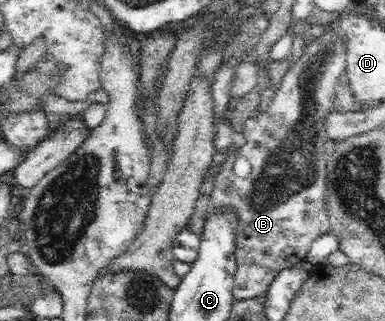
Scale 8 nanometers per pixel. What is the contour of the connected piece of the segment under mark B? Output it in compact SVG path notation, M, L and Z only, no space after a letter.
M328 22L324 30L317 33L316 40L312 40L310 44L306 45L303 50L303 55L287 70L282 77L280 86L278 86L275 92L272 102L270 102L266 111L255 114L253 117L248 118L243 123L243 135L246 142L243 147L240 147L236 152L232 153L227 160L221 164L218 174L215 177L215 186L212 190L212 194L209 196L199 196L199 200L195 204L194 214L187 225L192 233L198 237L201 236L204 231L206 215L210 215L215 211L222 211L222 208L227 208L230 213L234 211L236 217L238 217L238 232L236 232L234 256L236 257L237 269L234 276L233 285L233 301L240 301L245 299L252 299L264 295L268 288L272 285L273 280L282 272L285 268L292 268L295 264L304 261L307 258L307 254L314 243L316 238L323 236L330 231L331 225L329 222L328 213L326 213L326 190L327 190L327 160L329 158L326 150L325 143L329 139L325 129L325 122L327 114L333 110L333 100L335 97L335 90L337 84L346 75L345 66L347 63L347 43L346 38L337 36L335 30L333 30L333 24Z

